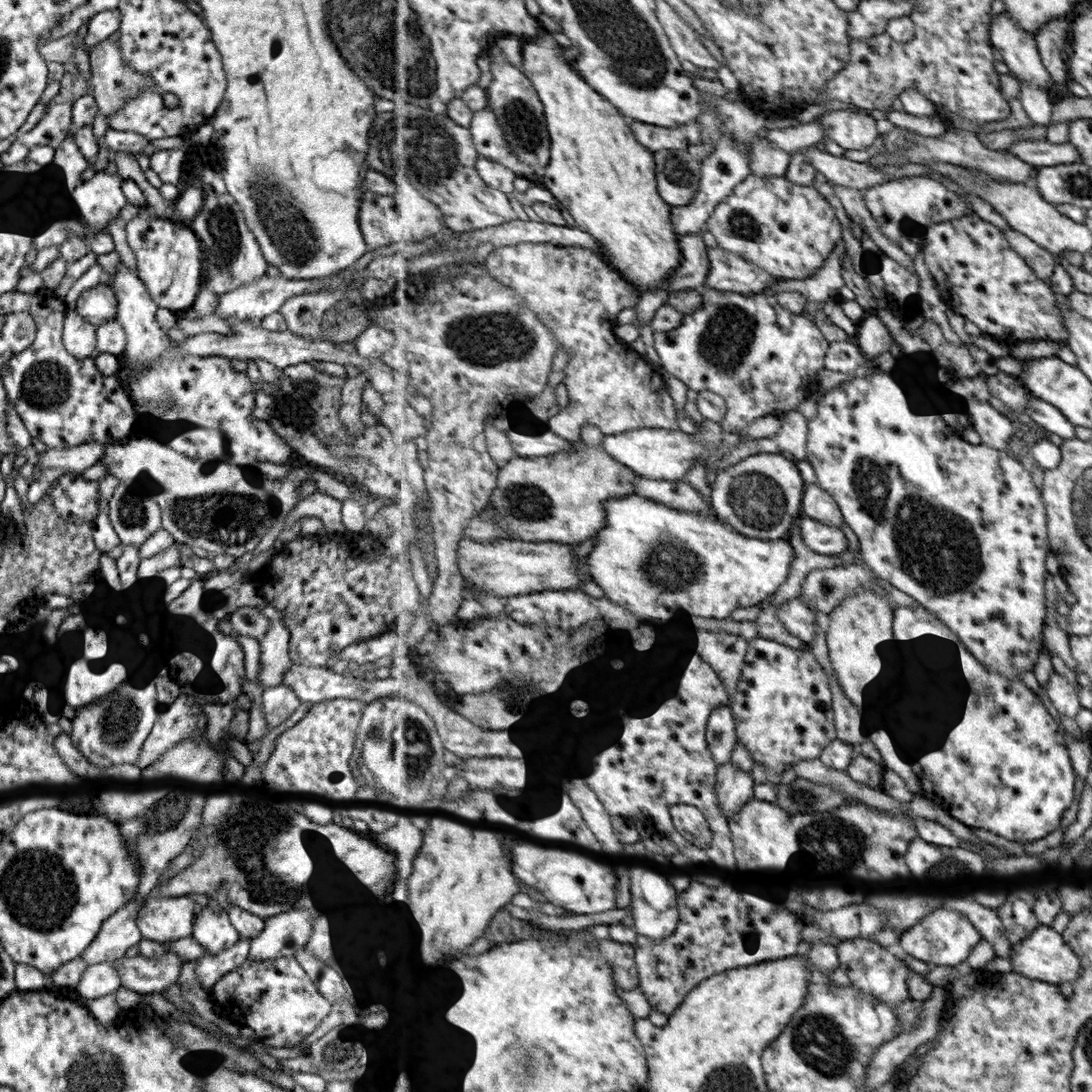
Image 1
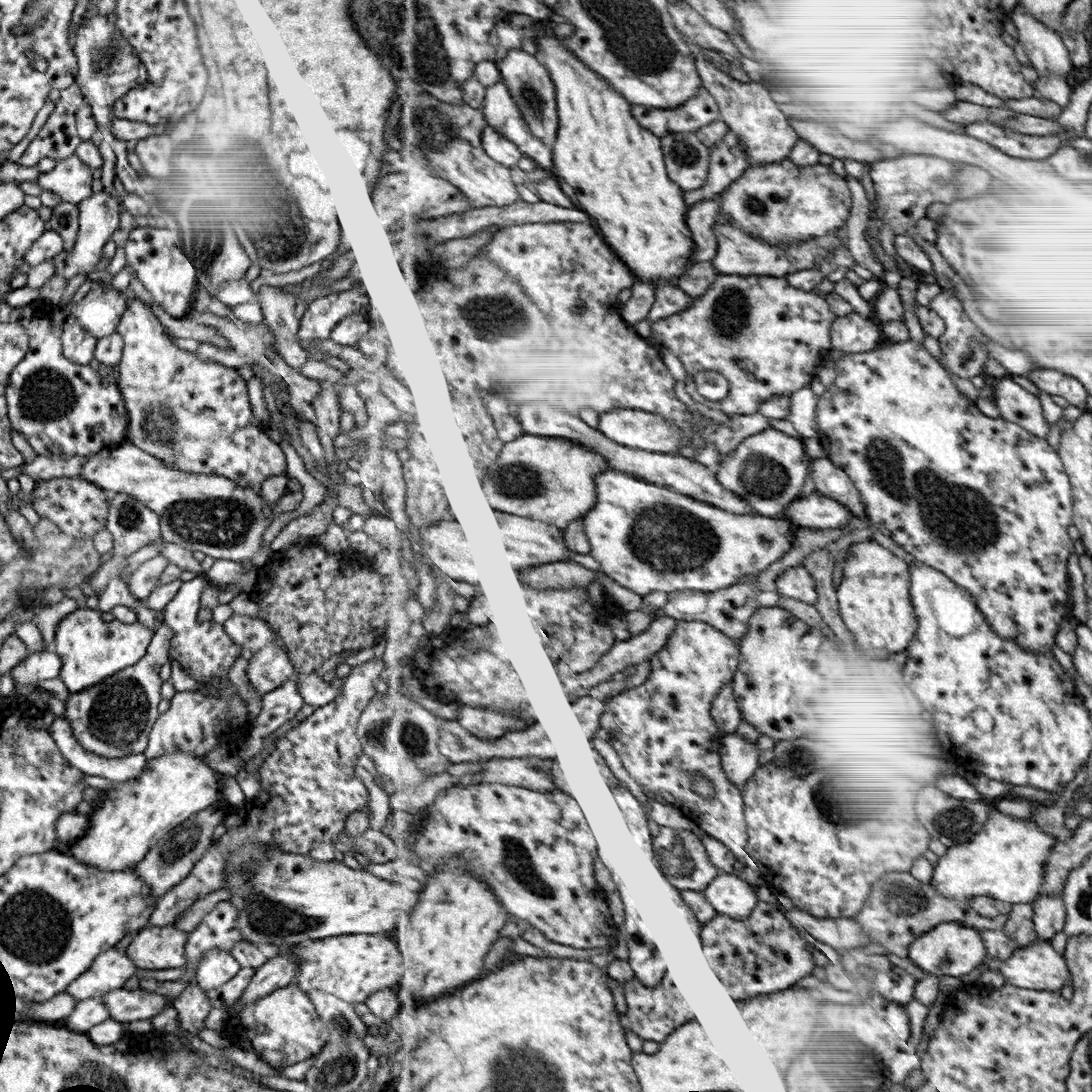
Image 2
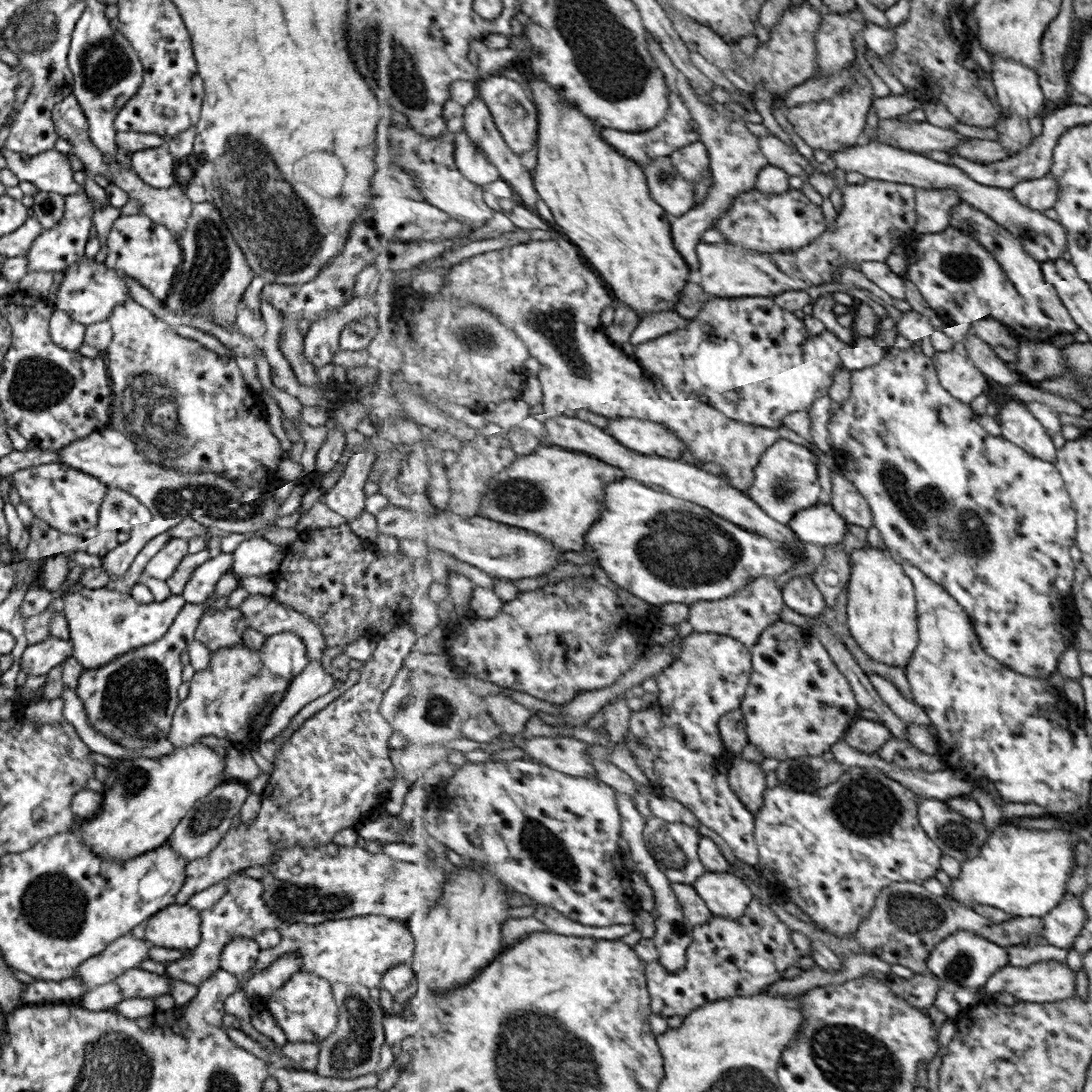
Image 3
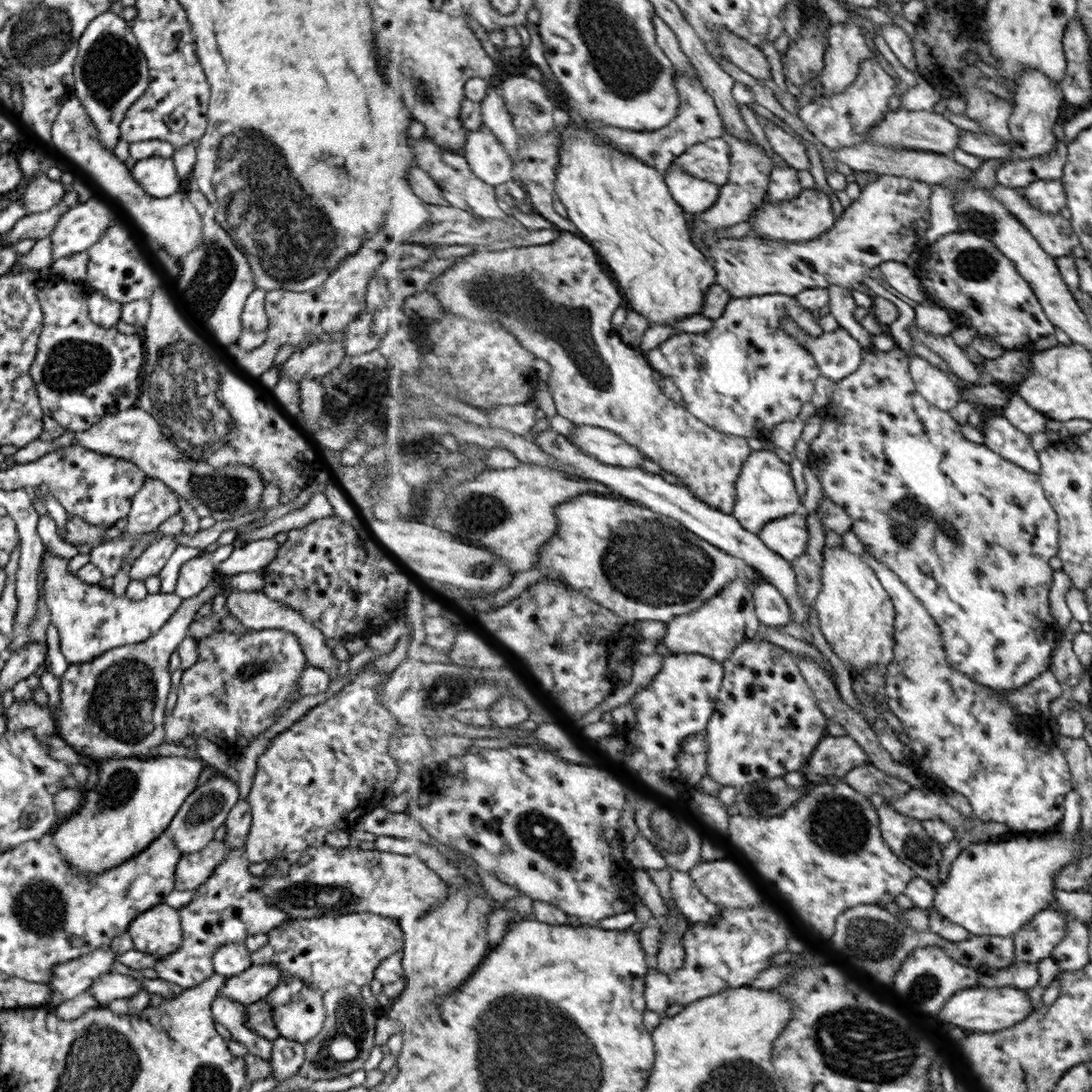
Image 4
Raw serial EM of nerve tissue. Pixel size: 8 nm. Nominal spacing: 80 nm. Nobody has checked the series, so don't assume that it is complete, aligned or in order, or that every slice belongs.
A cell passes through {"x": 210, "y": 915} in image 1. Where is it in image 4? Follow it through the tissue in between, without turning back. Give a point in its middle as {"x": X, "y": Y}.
{"x": 232, "y": 959}

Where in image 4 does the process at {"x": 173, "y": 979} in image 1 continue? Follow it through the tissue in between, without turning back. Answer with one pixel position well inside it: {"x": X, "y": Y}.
{"x": 111, "y": 986}

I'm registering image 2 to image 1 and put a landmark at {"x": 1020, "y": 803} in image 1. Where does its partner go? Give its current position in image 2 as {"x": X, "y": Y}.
{"x": 1035, "y": 755}

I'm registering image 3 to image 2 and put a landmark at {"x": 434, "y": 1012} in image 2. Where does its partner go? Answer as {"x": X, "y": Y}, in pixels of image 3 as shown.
{"x": 448, "y": 995}

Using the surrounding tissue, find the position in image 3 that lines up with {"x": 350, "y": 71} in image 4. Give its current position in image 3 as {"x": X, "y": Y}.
{"x": 340, "y": 68}

